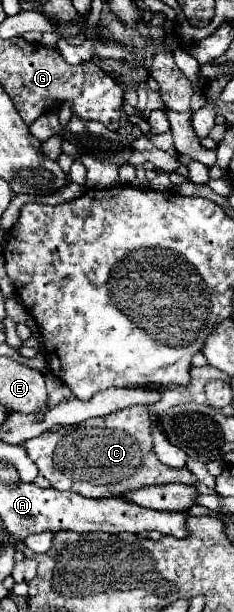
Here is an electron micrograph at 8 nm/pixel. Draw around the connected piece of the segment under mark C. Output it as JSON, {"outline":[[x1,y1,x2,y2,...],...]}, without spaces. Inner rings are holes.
{"outline":[[133,405,115,413,109,413,105,417,93,417,79,425,65,425,59,431,45,431,43,435,25,441,25,449,29,457,39,467,39,473,51,481,53,489,59,491,75,491,83,497,119,497,131,491,137,491,141,487,151,485,167,485,167,483,195,483,197,477,187,469,175,469,165,463,161,463,155,453,151,451,151,415,147,413,145,405]]}

